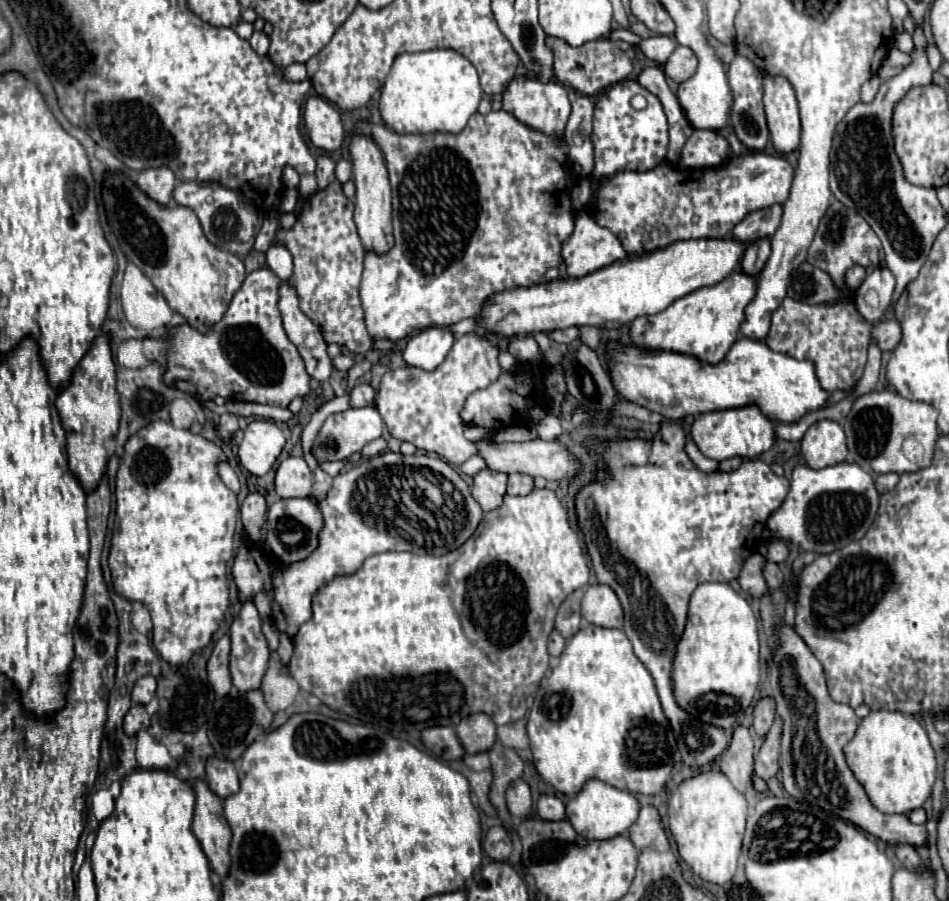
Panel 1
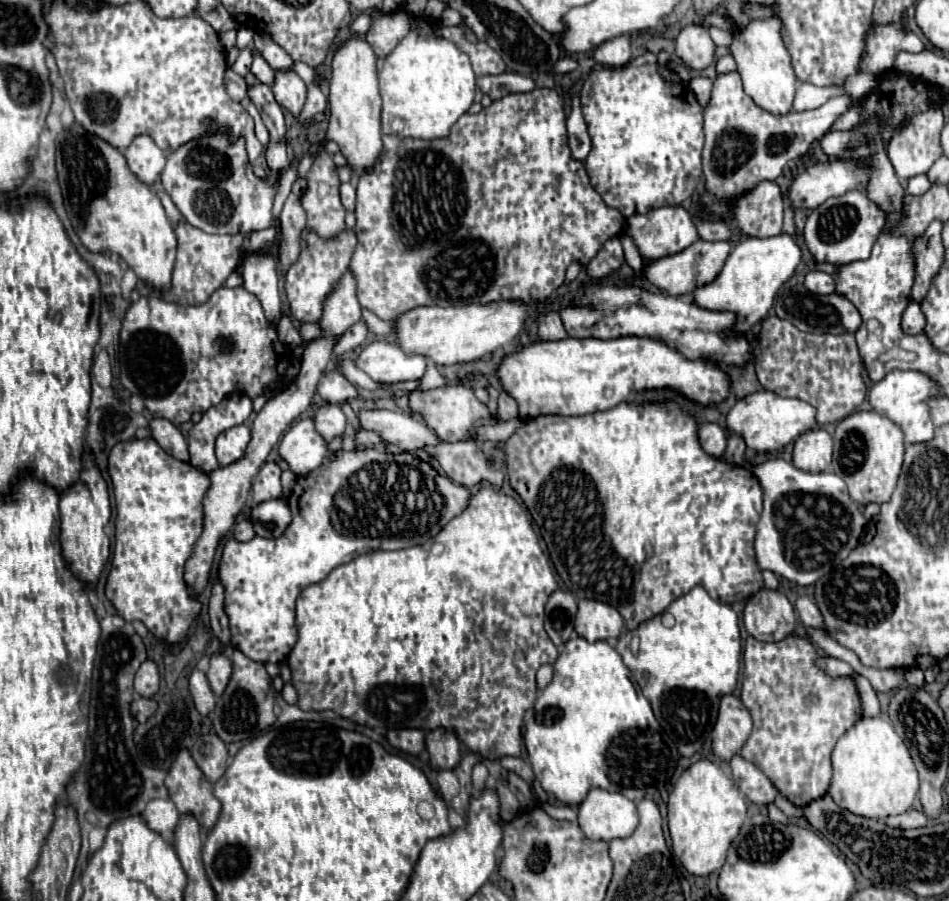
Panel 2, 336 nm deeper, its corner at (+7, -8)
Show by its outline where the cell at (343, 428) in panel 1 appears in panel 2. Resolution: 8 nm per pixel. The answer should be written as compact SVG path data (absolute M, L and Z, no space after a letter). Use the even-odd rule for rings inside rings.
M301 419L287 429L277 451L295 475L307 475L321 465L327 443L315 431L313 419Z

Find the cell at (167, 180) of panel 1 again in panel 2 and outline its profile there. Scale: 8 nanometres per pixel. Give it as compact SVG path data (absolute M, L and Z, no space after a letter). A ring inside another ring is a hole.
M137 135L137 139L133 139L133 143L125 149L125 159L129 169L147 185L153 185L159 179L167 161L165 153L149 135Z

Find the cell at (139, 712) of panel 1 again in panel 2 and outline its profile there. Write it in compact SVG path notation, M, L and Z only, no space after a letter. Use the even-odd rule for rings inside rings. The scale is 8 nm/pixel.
M135 697L131 703L131 713L139 723L145 723L153 711L157 711L157 701L155 699L145 699L145 697Z

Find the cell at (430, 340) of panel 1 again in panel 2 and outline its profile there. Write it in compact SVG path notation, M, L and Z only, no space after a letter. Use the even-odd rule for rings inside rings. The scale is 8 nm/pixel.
M389 341L369 343L355 359L359 369L383 385L421 379L425 373L425 363L427 359L423 355L407 357L395 343Z

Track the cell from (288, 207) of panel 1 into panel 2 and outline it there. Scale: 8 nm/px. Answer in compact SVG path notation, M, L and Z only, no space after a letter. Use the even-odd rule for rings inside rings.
M209 131L201 139L193 139L171 151L167 165L161 171L161 185L173 199L181 215L193 227L205 233L251 233L273 225L271 207L277 187L269 179L261 179L253 173L253 165L247 159L245 139L231 141L229 135Z

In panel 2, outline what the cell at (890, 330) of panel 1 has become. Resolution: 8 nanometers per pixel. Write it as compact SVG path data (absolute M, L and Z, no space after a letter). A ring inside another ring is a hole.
M911 301L909 307L907 307L905 313L903 313L903 321L901 321L903 331L905 331L905 333L911 333L911 335L921 333L923 327L925 327L925 323L927 323L927 321L925 321L925 315L923 315L923 311L921 311L921 305L915 303L915 301Z

